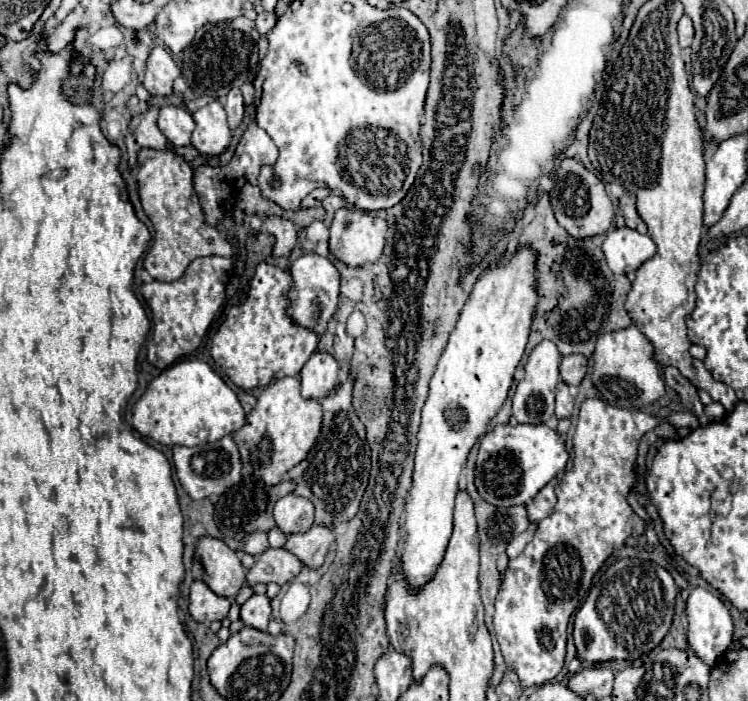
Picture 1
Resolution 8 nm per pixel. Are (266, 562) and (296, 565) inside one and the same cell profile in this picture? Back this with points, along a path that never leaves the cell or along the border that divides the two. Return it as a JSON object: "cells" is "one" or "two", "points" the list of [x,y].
{"cells":"one","points":[[270,560],[278,569]]}

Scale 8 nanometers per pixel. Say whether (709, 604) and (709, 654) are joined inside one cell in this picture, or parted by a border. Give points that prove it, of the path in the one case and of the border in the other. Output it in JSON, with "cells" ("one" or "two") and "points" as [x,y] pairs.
{"cells":"one","points":[[700,647]]}

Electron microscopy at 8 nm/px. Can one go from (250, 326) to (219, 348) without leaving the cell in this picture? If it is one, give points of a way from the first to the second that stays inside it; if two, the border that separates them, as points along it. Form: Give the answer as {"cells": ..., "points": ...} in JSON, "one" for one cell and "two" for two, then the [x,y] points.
{"cells":"one","points":[[236,357]]}

